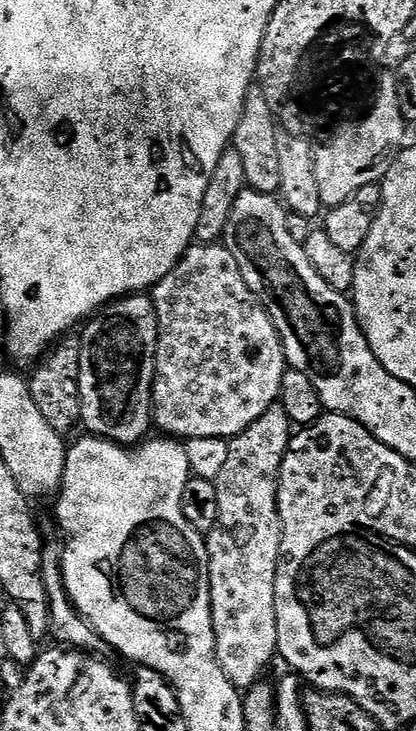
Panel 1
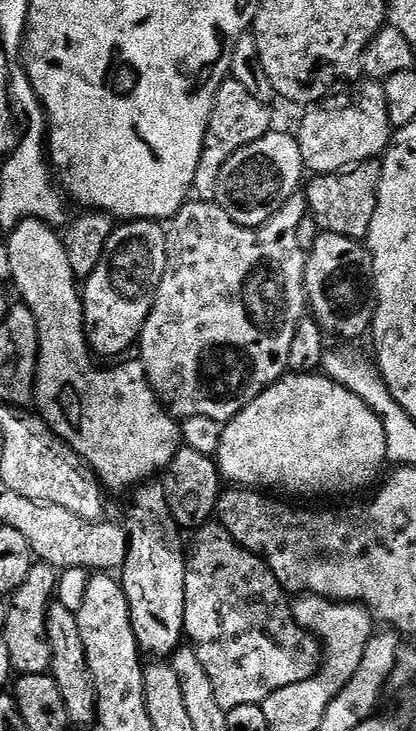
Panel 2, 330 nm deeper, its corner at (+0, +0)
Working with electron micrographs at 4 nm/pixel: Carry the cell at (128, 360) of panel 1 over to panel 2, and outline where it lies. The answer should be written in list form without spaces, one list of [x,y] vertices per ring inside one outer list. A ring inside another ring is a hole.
[[[129,220],[113,227],[102,254],[102,262],[98,262],[98,270],[94,270],[94,274],[90,274],[82,284],[84,337],[88,339],[89,349],[95,355],[97,352],[100,356],[123,357],[123,352],[139,341],[142,326],[154,306],[162,274],[166,274],[166,228],[161,221]]]

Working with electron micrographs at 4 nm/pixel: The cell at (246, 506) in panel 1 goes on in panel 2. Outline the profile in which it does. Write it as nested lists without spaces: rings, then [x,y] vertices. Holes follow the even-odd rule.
[[[212,522],[199,529],[201,540],[191,545],[186,570],[186,610],[184,630],[187,643],[198,654],[202,670],[214,686],[218,706],[228,713],[238,706],[263,705],[270,694],[298,682],[306,682],[320,669],[322,645],[308,629],[294,618],[289,593],[274,578],[268,563],[236,543],[233,536],[219,523]]]

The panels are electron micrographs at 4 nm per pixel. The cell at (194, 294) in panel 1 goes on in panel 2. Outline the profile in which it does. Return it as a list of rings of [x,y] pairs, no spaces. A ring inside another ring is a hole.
[[[303,191],[295,192],[261,228],[247,228],[238,226],[222,210],[219,204],[211,200],[189,199],[182,205],[178,214],[174,214],[166,224],[166,274],[162,274],[162,282],[156,291],[154,306],[146,318],[140,331],[138,341],[138,359],[144,366],[144,377],[154,394],[160,399],[160,405],[168,411],[168,415],[177,421],[183,422],[190,418],[214,418],[221,422],[233,420],[237,414],[258,394],[262,394],[277,380],[288,372],[288,359],[290,358],[290,342],[294,342],[294,330],[298,330],[298,322],[306,316],[306,297],[304,295],[304,262],[306,253],[302,246],[298,246],[298,222],[309,215],[308,198]]]

